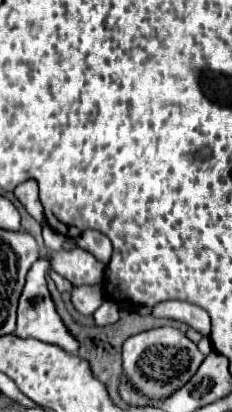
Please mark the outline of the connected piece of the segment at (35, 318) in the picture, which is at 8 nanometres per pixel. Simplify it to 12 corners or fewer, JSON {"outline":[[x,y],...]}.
{"outline":[[50,256],[28,272],[16,334],[58,344],[74,354],[78,340],[64,326],[48,292]]}

